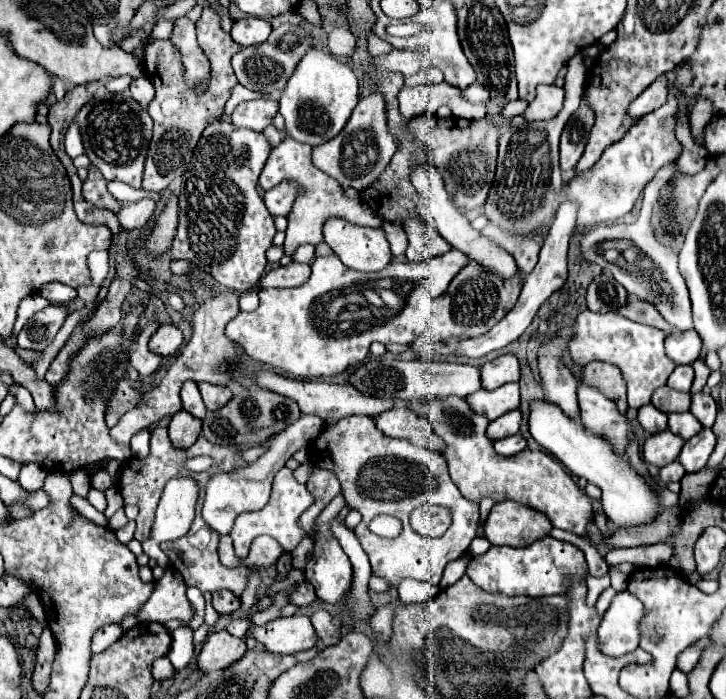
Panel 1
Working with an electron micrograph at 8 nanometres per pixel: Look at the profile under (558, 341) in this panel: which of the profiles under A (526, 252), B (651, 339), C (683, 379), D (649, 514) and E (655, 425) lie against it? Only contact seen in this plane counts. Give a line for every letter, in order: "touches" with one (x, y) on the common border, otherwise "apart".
A: apart
B: touches (570, 339)
C: apart
D: touches (561, 409)
E: apart

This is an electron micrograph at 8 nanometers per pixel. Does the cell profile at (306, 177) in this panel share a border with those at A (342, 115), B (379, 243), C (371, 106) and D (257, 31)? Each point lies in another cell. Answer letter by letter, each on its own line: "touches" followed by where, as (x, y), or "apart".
A: touches (299, 141)
B: touches (347, 221)
C: touches (322, 171)
D: apart

